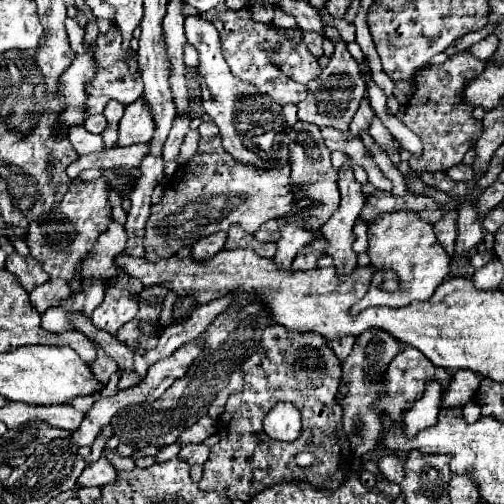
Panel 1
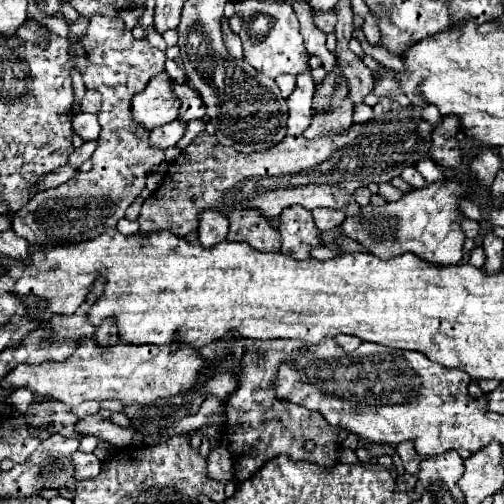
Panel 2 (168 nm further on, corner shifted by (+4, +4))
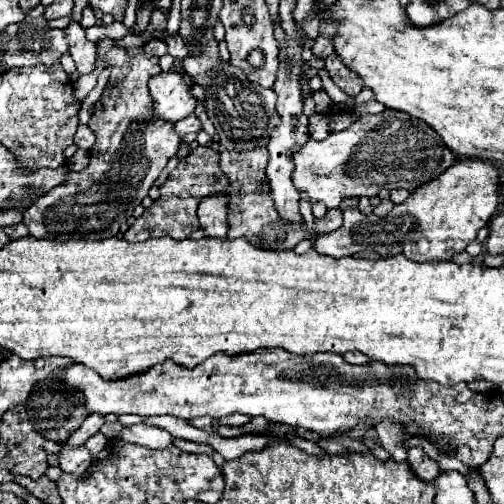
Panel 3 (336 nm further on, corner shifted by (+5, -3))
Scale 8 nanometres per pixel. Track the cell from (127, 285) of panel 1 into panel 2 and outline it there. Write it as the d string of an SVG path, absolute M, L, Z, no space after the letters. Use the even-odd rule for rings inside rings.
M106 321L106 325L100 325L100 327L96 329L94 341L96 341L100 347L116 345L116 343L118 343L118 333L114 333L114 321Z

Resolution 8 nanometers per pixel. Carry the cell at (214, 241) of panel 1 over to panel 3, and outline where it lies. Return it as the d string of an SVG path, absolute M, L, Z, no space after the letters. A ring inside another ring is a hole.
M207 196L199 204L199 224L209 238L227 238L227 200L225 196Z

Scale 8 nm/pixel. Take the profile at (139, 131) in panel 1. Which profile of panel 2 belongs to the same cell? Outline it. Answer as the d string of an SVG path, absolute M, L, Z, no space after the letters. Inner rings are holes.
M158 73L150 79L150 85L142 93L134 95L130 111L138 125L154 129L174 121L178 117L178 107L180 101L170 89L170 75Z

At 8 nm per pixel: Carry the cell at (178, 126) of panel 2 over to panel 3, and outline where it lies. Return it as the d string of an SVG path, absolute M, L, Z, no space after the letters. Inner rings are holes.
M191 114L191 116L183 118L183 120L179 120L179 122L175 124L175 130L177 130L179 136L191 134L191 132L199 132L199 130L201 130L201 120L199 120L195 114Z

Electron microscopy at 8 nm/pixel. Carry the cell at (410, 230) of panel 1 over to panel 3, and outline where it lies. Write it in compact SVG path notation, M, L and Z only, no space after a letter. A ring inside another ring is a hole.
M459 160L457 164L453 164L453 168L443 172L437 180L423 184L405 202L395 204L395 208L383 218L375 214L365 216L357 208L343 210L343 226L335 232L317 236L313 248L319 254L331 256L331 258L353 256L353 254L363 252L365 248L371 248L379 252L383 258L393 256L393 254L407 254L415 262L451 260L455 254L465 252L465 246L477 238L477 232L483 226L487 226L487 222L497 210L497 204L499 204L499 168L495 168L489 162L481 162L481 160Z

